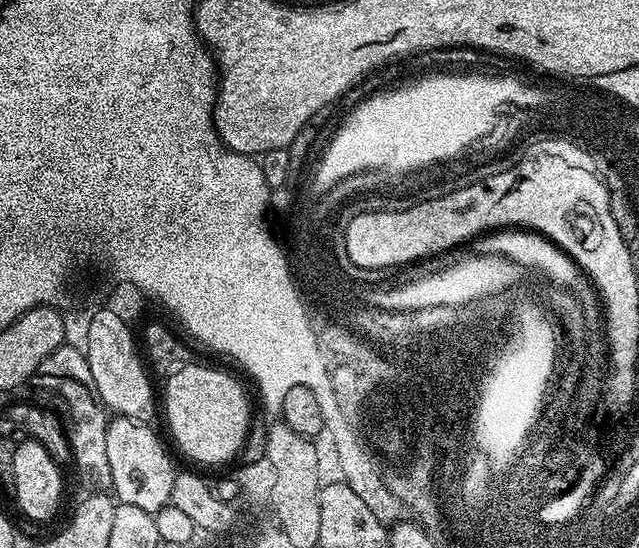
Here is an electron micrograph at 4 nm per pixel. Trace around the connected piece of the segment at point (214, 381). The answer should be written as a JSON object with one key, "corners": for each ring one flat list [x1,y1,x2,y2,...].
{"corners":[[193,363,163,382,162,413,168,416,168,429,176,445,200,465,220,465,239,454,248,436,248,397,228,373]]}

